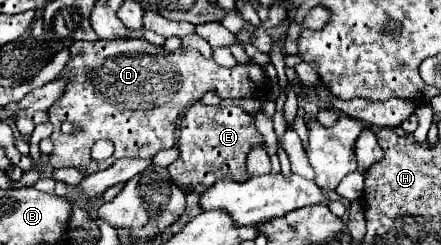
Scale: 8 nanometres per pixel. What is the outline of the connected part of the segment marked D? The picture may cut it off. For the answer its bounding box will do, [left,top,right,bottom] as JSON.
[48,39,270,173]

